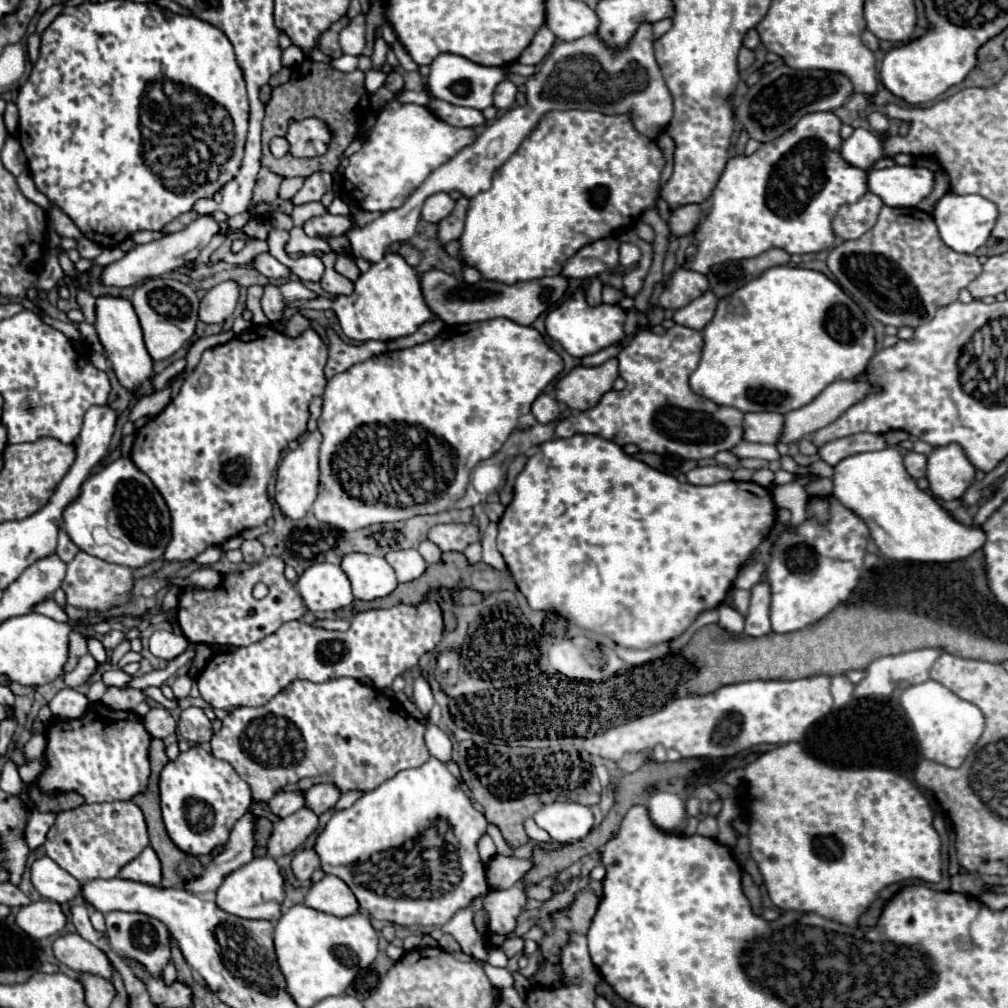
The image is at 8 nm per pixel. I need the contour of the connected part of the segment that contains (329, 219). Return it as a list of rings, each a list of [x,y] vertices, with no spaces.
[[[320,215],[320,217],[312,217],[310,221],[304,223],[304,233],[308,237],[322,237],[322,239],[330,239],[330,237],[338,237],[342,233],[346,233],[352,225],[350,217],[342,217],[342,215]]]

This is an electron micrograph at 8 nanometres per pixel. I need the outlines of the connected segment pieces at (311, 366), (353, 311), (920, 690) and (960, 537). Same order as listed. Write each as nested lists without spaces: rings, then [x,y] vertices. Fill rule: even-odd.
[[[252,327],[256,339],[250,339],[248,333],[244,333],[242,337],[238,339],[232,339],[224,345],[216,345],[212,349],[206,349],[202,353],[202,359],[198,363],[198,367],[184,379],[182,383],[182,389],[180,393],[164,407],[164,411],[156,417],[152,417],[142,429],[138,429],[134,433],[134,443],[132,443],[132,451],[130,451],[130,459],[134,461],[134,465],[146,473],[152,483],[156,485],[156,489],[160,491],[160,495],[164,497],[166,505],[168,505],[168,511],[170,511],[170,517],[172,517],[172,539],[168,543],[168,549],[164,551],[164,561],[168,563],[184,563],[184,561],[190,561],[194,559],[198,553],[202,553],[204,549],[212,547],[212,545],[222,545],[224,541],[228,541],[230,537],[236,537],[240,535],[242,531],[246,529],[252,529],[252,527],[258,527],[262,523],[266,523],[270,517],[272,517],[272,501],[268,499],[268,483],[272,479],[272,473],[282,457],[282,451],[288,447],[290,441],[298,439],[304,431],[306,431],[306,425],[308,425],[308,419],[310,419],[310,401],[314,397],[322,397],[324,395],[324,385],[326,385],[326,377],[324,377],[324,365],[326,365],[326,359],[328,359],[328,347],[322,343],[320,335],[312,329],[304,331],[300,337],[296,339],[290,339],[282,333],[276,333],[274,329],[270,327]],[[200,375],[210,375],[210,385],[208,387],[200,387],[198,385],[198,379]]]
[[[386,253],[382,261],[372,263],[372,267],[366,273],[362,273],[358,281],[354,281],[354,293],[338,297],[334,305],[320,295],[314,299],[298,299],[290,303],[284,311],[284,321],[278,325],[278,331],[284,333],[286,323],[300,309],[328,309],[328,307],[336,311],[344,335],[354,341],[370,341],[370,339],[390,341],[390,339],[406,337],[406,335],[412,335],[422,323],[434,319],[434,313],[424,303],[424,297],[420,291],[420,279],[414,267],[410,267],[396,253]]]
[[[932,679],[904,689],[900,703],[914,727],[924,757],[934,763],[960,767],[984,731],[984,715],[980,709],[970,701],[956,697],[956,693],[952,693],[948,687]]]
[[[886,447],[874,453],[858,453],[840,461],[834,471],[832,495],[864,519],[878,551],[888,559],[950,563],[970,557],[986,541],[982,527],[956,521],[932,495],[918,489],[910,475],[906,477],[908,471],[904,469],[902,455],[896,447]]]

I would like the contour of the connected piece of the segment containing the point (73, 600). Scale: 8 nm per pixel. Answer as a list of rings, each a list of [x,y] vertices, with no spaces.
[[[80,551],[70,563],[68,571],[62,583],[62,589],[66,593],[66,601],[80,609],[94,609],[94,611],[106,611],[114,605],[122,605],[128,599],[128,591],[132,589],[132,573],[124,565],[106,563],[94,555],[88,555]]]

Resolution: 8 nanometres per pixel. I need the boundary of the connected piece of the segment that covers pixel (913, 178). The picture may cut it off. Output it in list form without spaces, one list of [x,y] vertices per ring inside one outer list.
[[[892,165],[868,173],[868,191],[876,193],[888,207],[916,207],[932,193],[934,173],[926,167]]]

